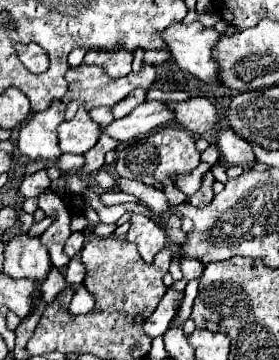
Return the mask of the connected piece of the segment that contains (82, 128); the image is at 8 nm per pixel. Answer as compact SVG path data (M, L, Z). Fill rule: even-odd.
M80 108L72 120L58 126L60 150L66 154L86 154L100 136L100 126L92 122L88 110Z

